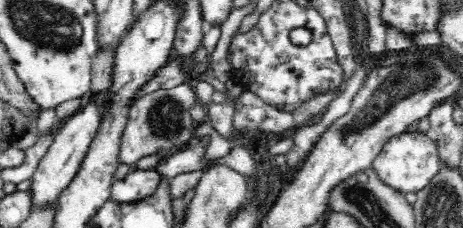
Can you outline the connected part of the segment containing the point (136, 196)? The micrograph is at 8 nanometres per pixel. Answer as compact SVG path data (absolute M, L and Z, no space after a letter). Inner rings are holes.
M157 170L130 171L122 180L114 180L109 185L110 197L115 201L139 201L153 195L166 180Z

